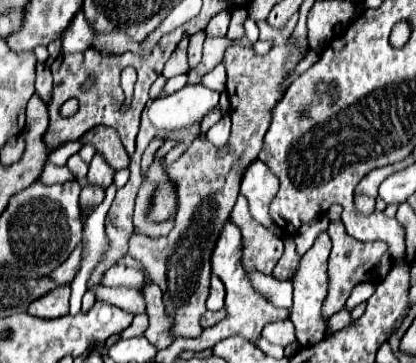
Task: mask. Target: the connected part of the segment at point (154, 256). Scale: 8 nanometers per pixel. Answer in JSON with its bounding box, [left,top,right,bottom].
[129,41,305,337]

